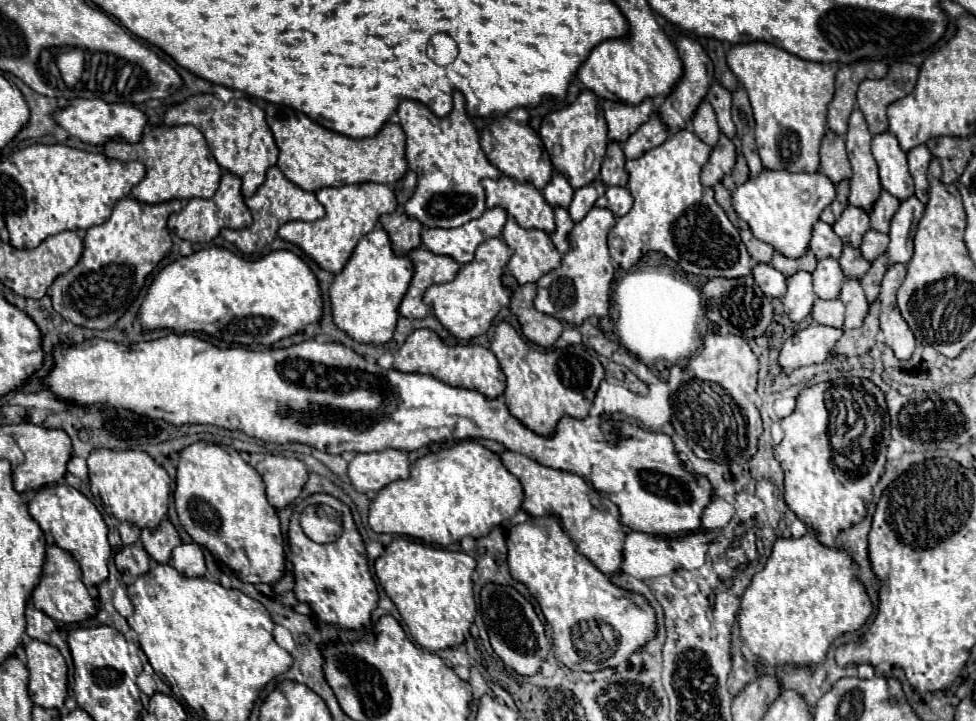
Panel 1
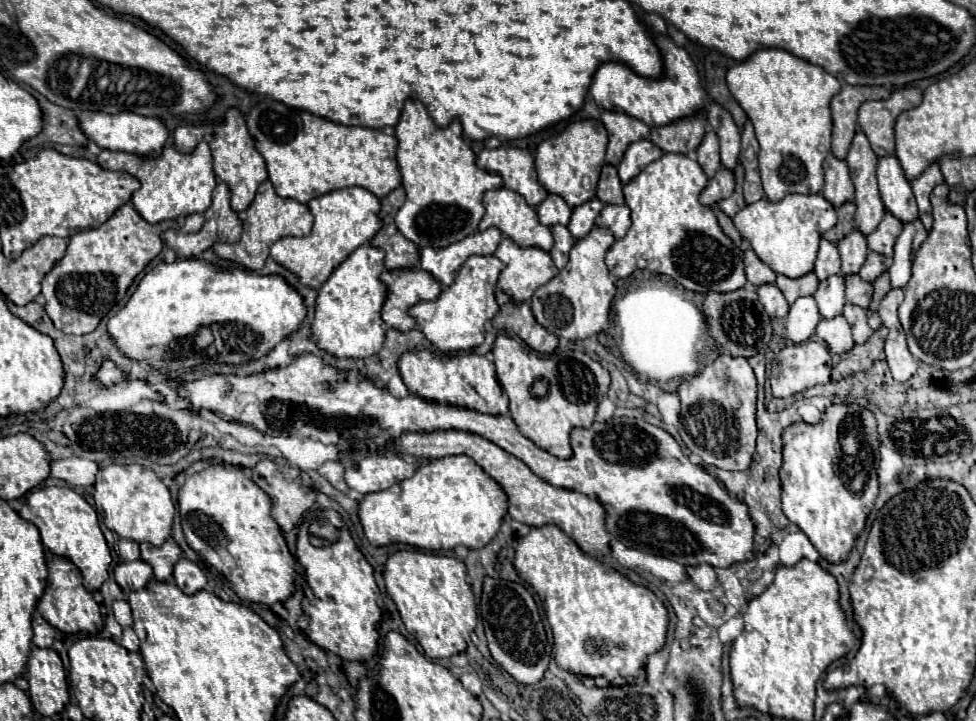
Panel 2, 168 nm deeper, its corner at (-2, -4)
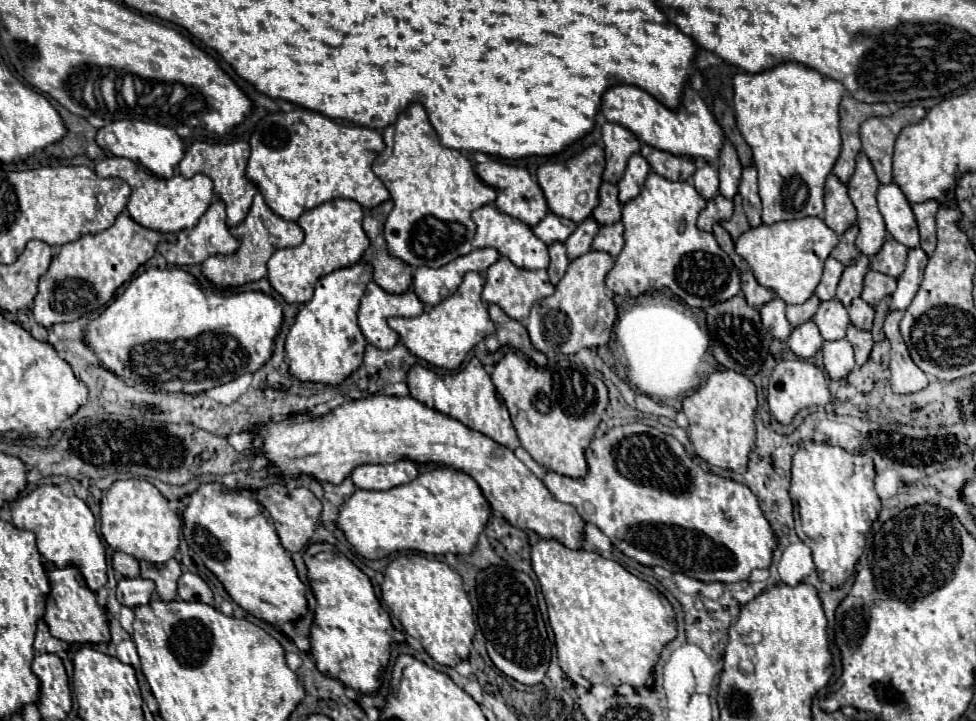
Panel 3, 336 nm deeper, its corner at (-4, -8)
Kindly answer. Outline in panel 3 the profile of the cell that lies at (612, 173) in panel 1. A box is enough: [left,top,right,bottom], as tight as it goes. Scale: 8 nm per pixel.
[591,182,622,226]

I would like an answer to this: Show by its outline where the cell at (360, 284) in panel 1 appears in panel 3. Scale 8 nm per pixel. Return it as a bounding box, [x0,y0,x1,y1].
[285,262,373,384]

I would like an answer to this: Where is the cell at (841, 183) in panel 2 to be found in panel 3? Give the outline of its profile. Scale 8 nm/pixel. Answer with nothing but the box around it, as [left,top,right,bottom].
[823,174,855,234]

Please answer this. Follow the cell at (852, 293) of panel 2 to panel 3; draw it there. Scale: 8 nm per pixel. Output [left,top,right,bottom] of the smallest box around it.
[849,298,873,330]

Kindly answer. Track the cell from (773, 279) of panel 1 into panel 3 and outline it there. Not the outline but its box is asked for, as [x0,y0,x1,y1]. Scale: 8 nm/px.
[759,298,791,342]

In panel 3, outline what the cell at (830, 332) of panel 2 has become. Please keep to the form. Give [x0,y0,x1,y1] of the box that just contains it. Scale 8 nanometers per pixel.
[823,340,853,380]

